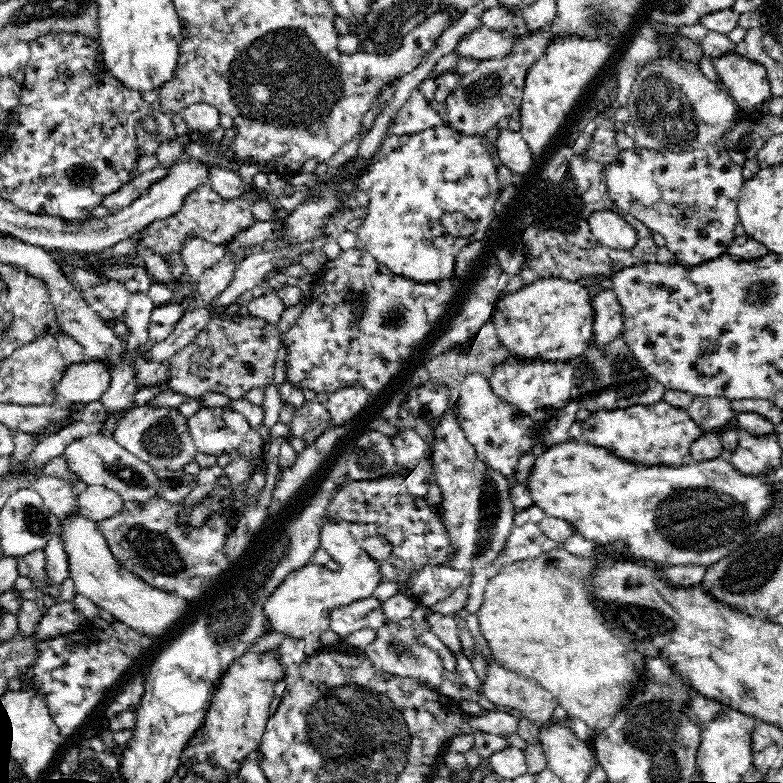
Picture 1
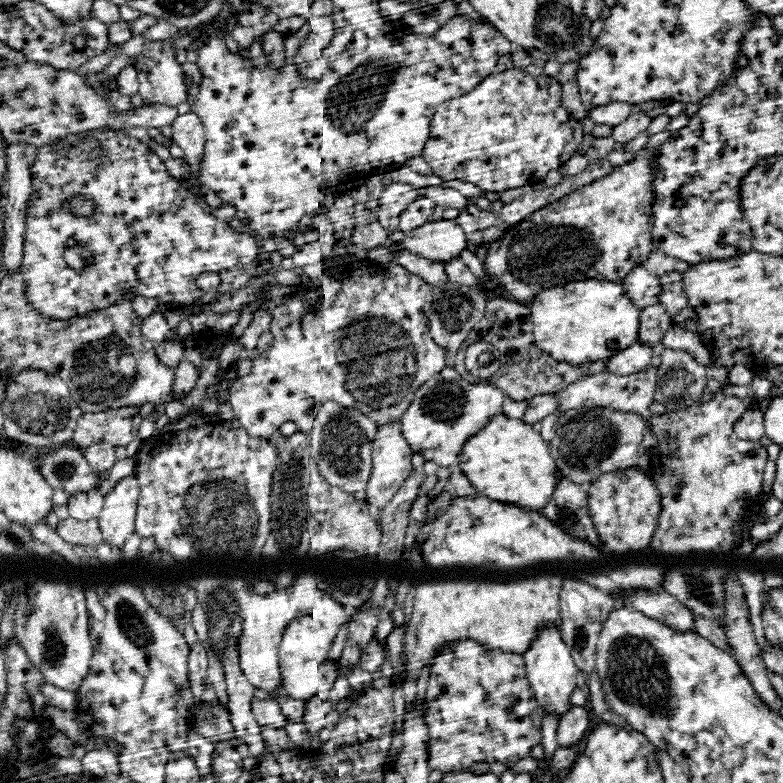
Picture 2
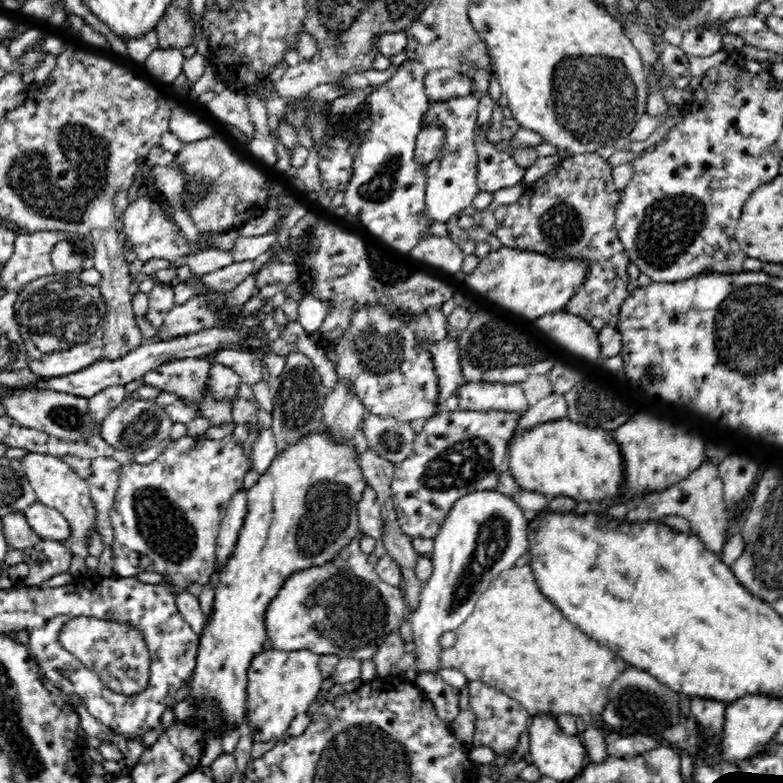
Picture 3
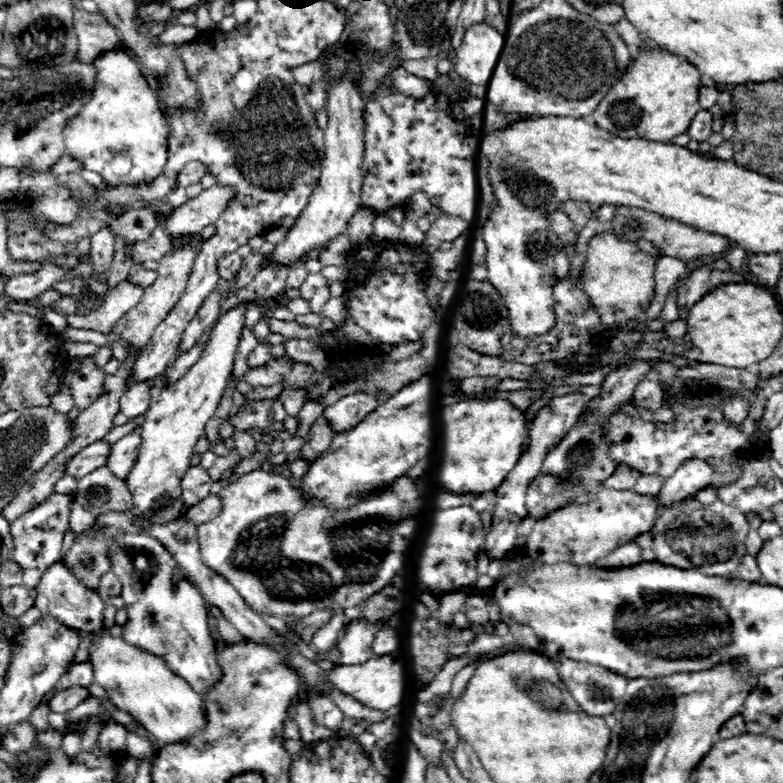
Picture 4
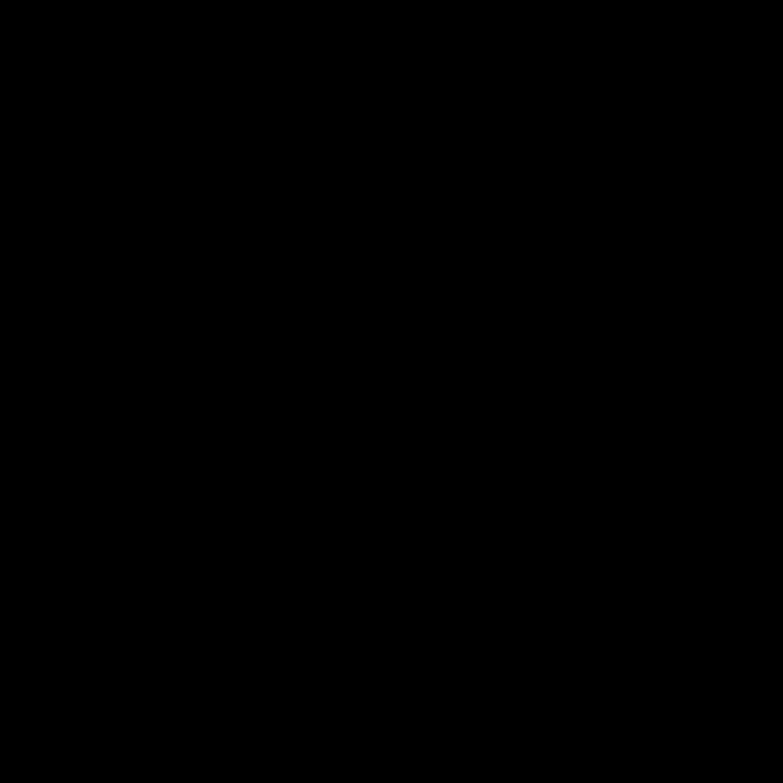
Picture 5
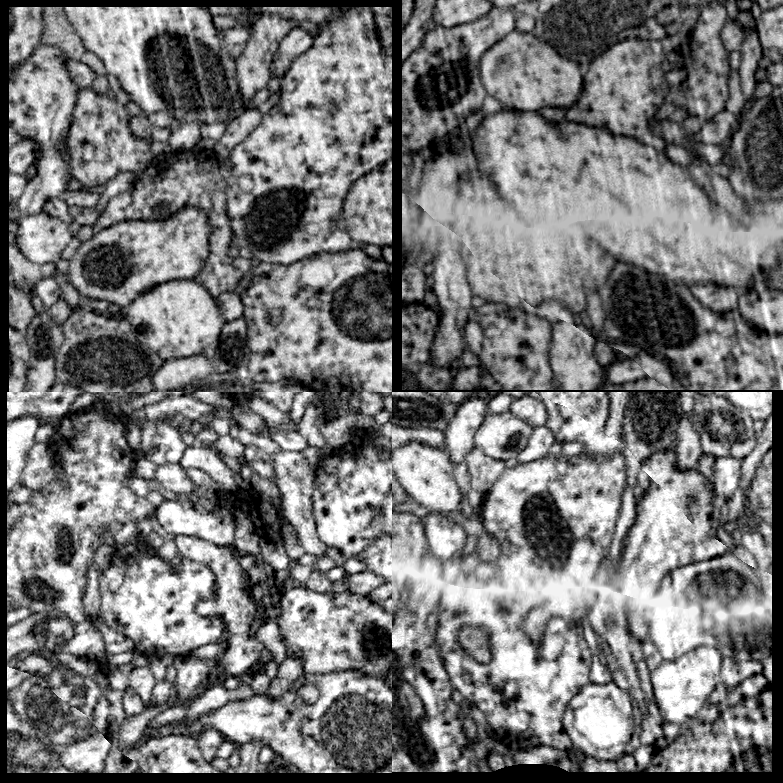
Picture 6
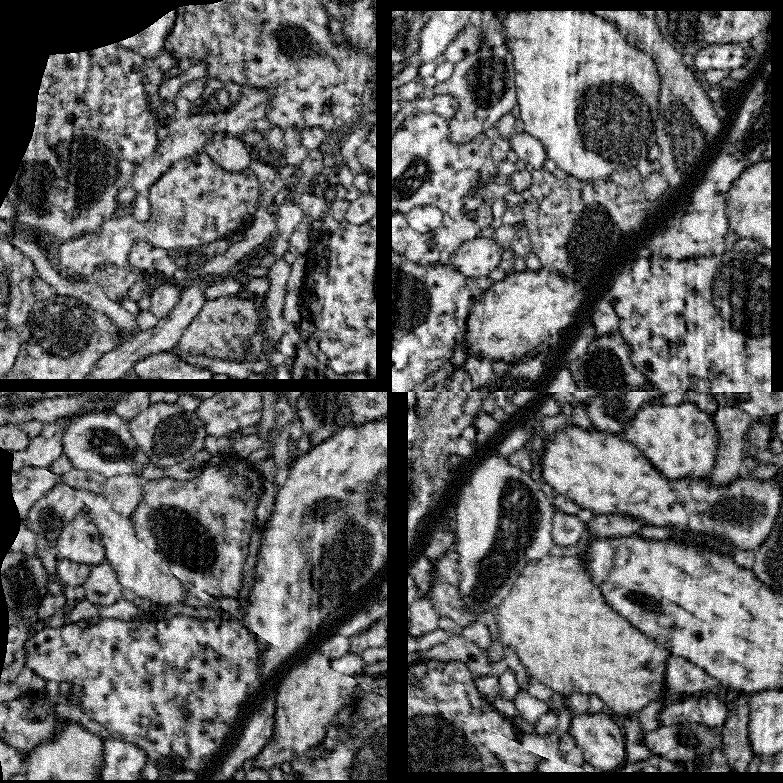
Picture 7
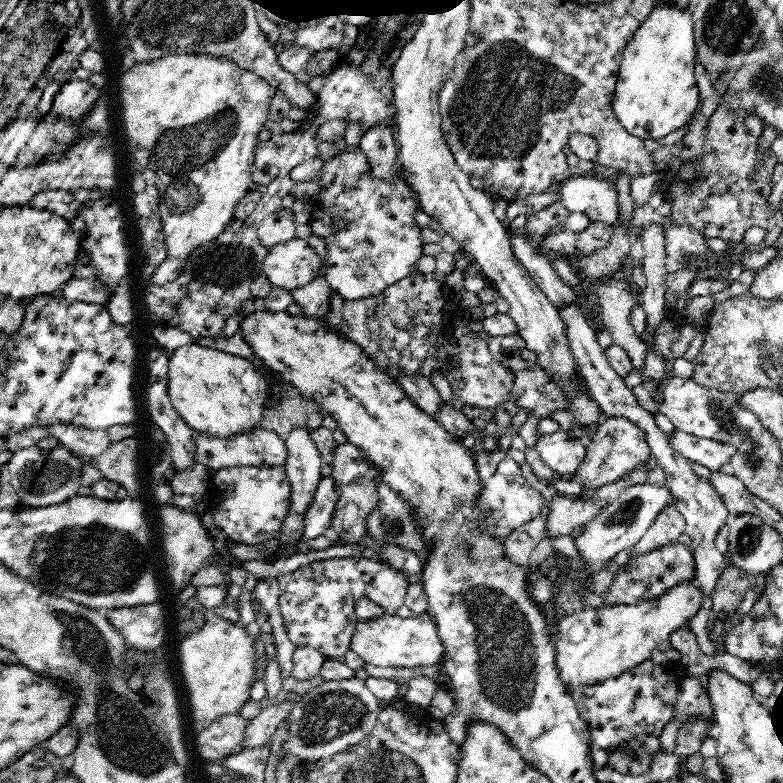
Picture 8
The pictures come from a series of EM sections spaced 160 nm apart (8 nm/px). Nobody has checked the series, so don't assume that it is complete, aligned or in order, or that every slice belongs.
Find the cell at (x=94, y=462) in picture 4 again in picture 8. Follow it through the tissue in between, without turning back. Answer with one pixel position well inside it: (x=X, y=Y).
(x=711, y=455)

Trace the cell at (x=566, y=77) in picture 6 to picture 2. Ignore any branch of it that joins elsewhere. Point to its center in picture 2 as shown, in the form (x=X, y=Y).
(x=508, y=461)

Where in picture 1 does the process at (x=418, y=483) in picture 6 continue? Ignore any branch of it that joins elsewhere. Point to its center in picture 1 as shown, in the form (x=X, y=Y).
(x=95, y=572)

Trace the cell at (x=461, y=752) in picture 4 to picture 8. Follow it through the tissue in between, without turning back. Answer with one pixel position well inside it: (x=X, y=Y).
(x=223, y=738)

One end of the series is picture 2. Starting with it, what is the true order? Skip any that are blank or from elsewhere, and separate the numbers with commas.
2, 6, 3, 7, 1, 8, 4

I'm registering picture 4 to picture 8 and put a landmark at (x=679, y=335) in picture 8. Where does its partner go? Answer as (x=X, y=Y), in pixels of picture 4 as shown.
(x=76, y=360)

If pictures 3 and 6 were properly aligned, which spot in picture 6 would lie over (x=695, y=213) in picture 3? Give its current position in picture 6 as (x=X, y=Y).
(x=299, y=201)

